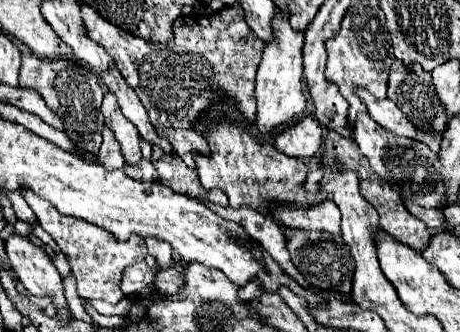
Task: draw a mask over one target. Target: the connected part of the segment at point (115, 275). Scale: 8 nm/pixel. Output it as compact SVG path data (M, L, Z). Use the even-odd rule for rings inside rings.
M25 189L21 191L27 205L39 219L39 225L55 239L59 249L69 257L69 265L73 267L73 275L77 279L77 291L83 299L105 299L109 303L119 303L125 295L121 291L121 277L127 265L135 261L143 261L147 255L147 247L139 235L131 235L127 241L119 241L109 231L101 227L93 227L85 223L85 219L61 215L49 201L41 199L37 193Z

